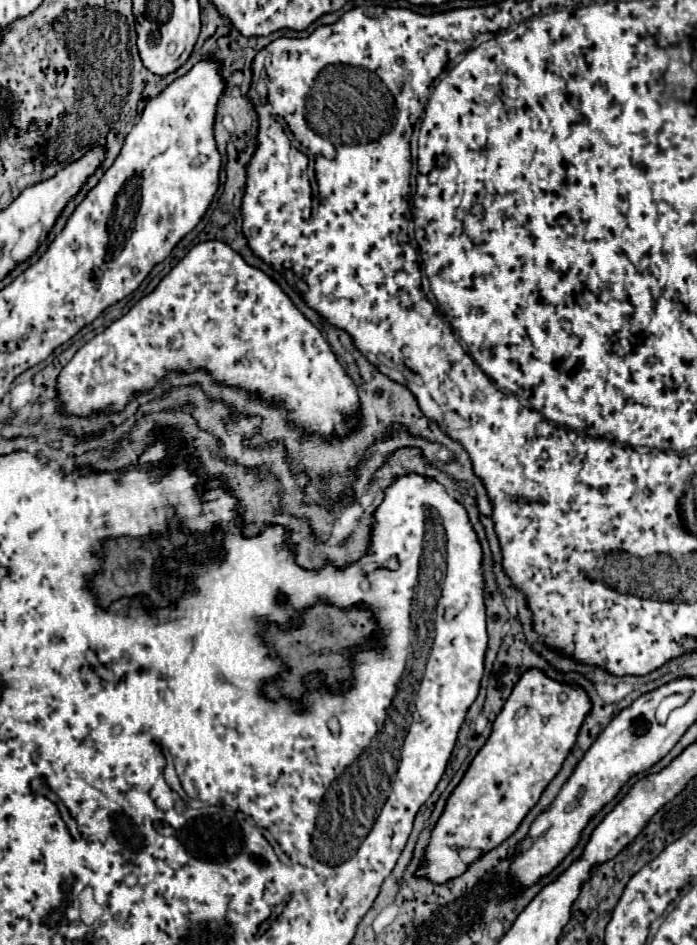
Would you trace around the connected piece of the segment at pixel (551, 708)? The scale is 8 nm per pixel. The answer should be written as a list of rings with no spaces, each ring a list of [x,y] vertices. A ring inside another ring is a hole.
[[[527,670],[495,718],[485,746],[449,794],[415,876],[445,884],[465,872],[459,858],[461,848],[489,852],[507,840],[559,772],[589,710],[591,702],[585,690],[545,678],[541,670]]]

